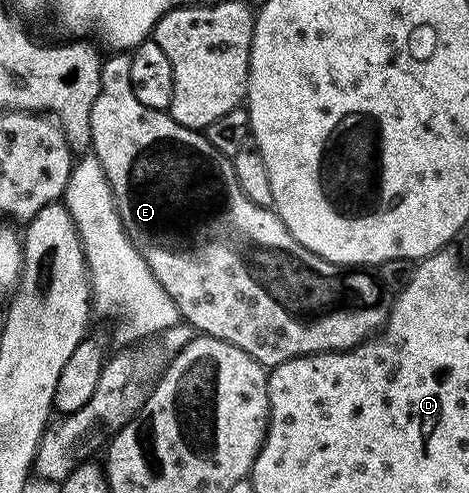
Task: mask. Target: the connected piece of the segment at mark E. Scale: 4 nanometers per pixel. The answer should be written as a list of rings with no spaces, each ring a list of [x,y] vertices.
[[[113,53],[102,62],[99,97],[95,97],[95,105],[91,105],[91,154],[99,161],[111,185],[113,200],[123,221],[126,237],[135,245],[135,249],[139,249],[151,273],[155,273],[155,281],[159,281],[159,285],[163,285],[163,289],[171,293],[171,301],[179,305],[182,320],[188,323],[194,332],[210,335],[219,341],[227,341],[243,349],[243,353],[259,361],[262,367],[272,369],[283,365],[283,361],[291,361],[295,357],[318,355],[324,351],[352,351],[366,339],[372,339],[384,327],[385,319],[389,316],[391,295],[382,287],[380,278],[374,272],[373,275],[369,272],[372,270],[362,269],[357,265],[345,265],[339,269],[338,264],[327,261],[311,253],[303,245],[299,245],[299,241],[291,237],[287,225],[283,225],[276,210],[255,205],[255,201],[251,201],[251,197],[243,193],[235,177],[233,160],[230,156],[219,153],[219,149],[215,149],[215,145],[211,145],[211,141],[207,141],[207,137],[201,131],[193,131],[187,125],[179,125],[179,121],[172,119],[168,111],[147,109],[147,105],[143,105],[143,101],[135,97],[135,89],[131,89],[131,54],[129,53]]]

